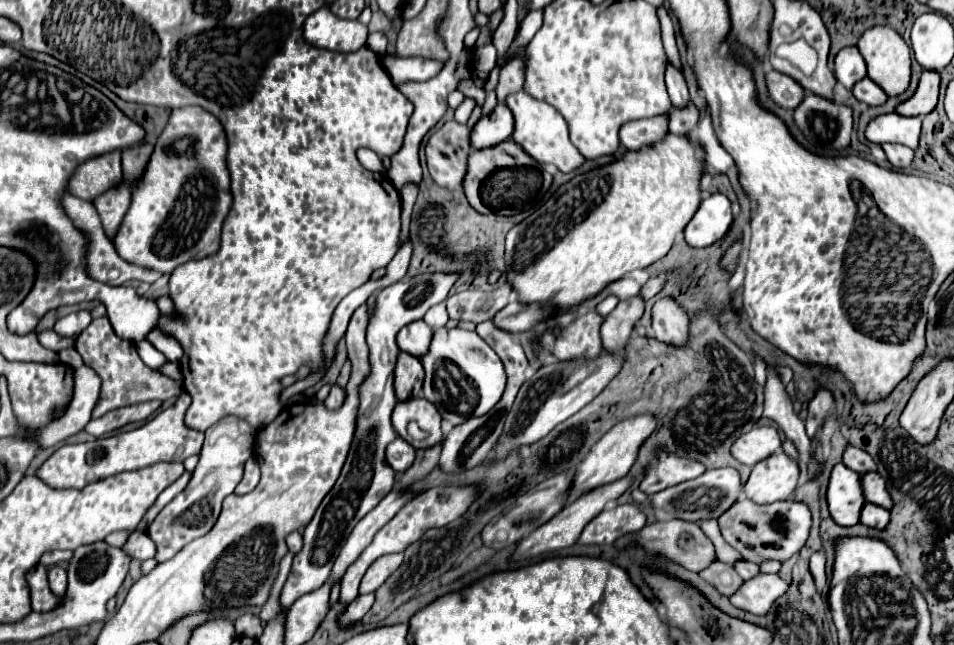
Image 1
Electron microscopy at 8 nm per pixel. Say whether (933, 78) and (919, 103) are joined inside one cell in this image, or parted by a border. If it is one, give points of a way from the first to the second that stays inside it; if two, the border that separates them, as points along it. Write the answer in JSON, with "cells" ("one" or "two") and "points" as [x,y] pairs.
{"cells":"one","points":[[926,85]]}

